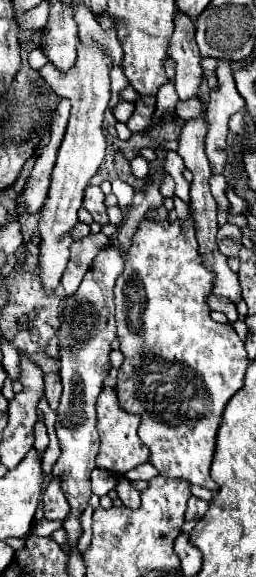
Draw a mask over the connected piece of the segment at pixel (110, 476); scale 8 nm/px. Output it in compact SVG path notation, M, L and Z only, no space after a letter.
M94 469L92 471L92 493L94 495L108 495L112 489L116 489L116 481L118 481L118 475L116 473L110 473L106 469Z

